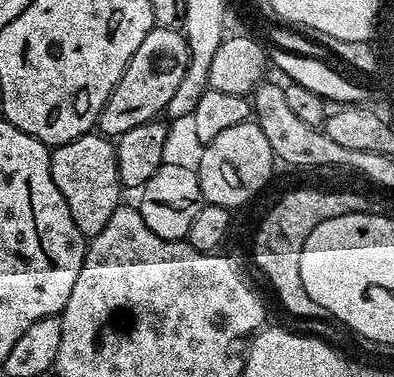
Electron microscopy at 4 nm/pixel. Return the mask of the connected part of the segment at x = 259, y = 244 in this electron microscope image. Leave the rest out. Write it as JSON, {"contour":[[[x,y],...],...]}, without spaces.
{"contour":[[[290,190],[263,216],[254,234],[254,262],[288,313],[298,318],[314,318],[320,314],[316,300],[308,296],[304,280],[300,280],[300,252],[312,228],[341,214],[365,214],[367,210],[365,196],[350,190]]]}

